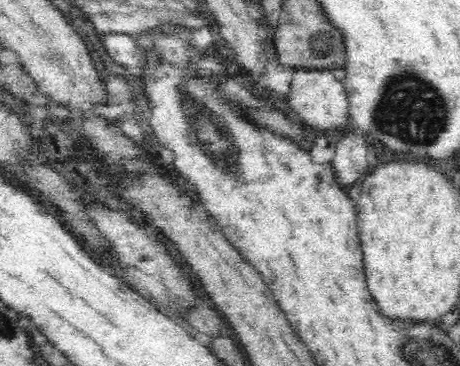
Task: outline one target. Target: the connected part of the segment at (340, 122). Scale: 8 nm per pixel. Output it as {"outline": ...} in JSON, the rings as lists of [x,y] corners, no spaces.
{"outline":[[[294,68],[290,90],[286,96],[292,110],[304,120],[306,126],[318,131],[341,128],[349,117],[349,100],[343,81],[338,80],[330,69]]]}

